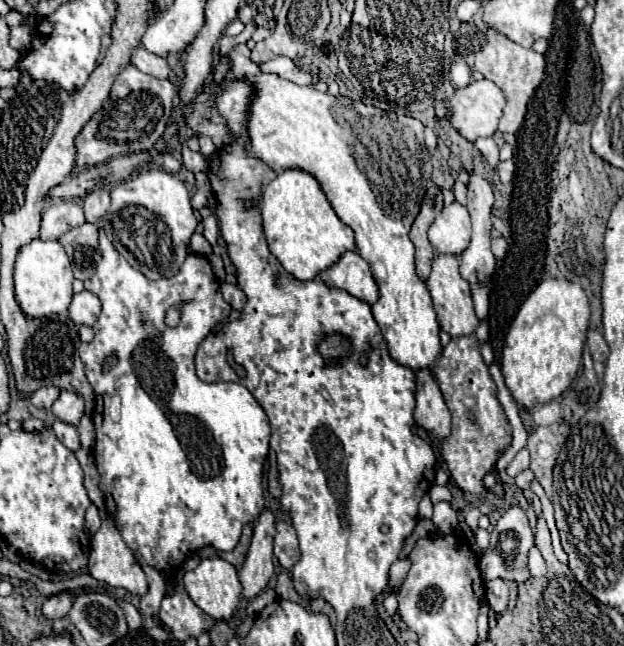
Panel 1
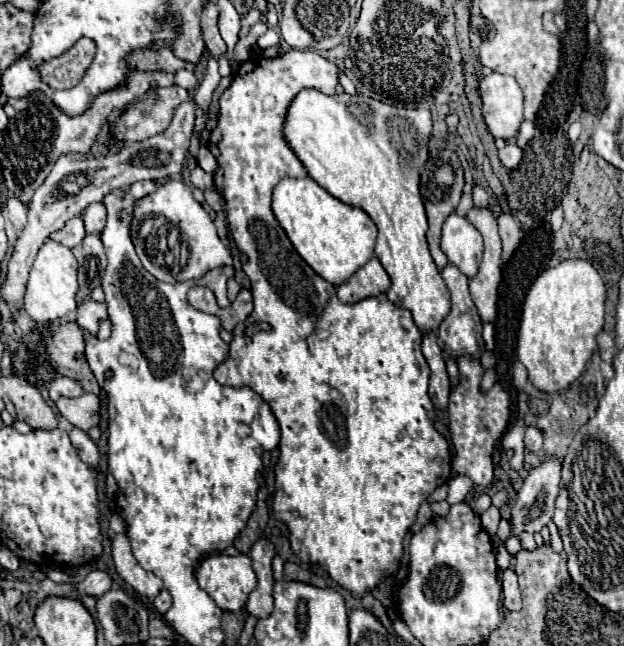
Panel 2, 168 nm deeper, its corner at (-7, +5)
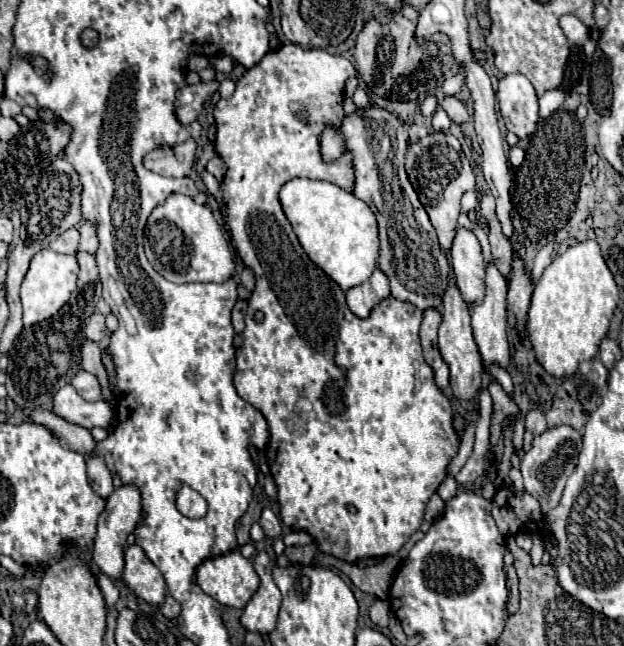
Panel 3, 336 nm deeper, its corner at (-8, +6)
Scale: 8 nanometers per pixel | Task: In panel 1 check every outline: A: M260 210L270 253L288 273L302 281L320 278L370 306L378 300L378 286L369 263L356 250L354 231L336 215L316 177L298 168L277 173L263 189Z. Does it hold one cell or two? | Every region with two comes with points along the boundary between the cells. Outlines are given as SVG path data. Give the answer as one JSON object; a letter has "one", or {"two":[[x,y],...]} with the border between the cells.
{"A":{"two":[[355,250],[346,250],[334,262],[324,268],[317,277]]}}

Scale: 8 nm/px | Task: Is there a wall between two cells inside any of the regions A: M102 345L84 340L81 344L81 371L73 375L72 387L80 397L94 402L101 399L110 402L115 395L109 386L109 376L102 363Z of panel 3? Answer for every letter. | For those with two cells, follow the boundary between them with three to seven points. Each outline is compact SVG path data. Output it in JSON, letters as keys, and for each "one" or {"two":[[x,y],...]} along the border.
{"A":{"two":[[81,370],[86,370],[96,377],[102,398]]}}

